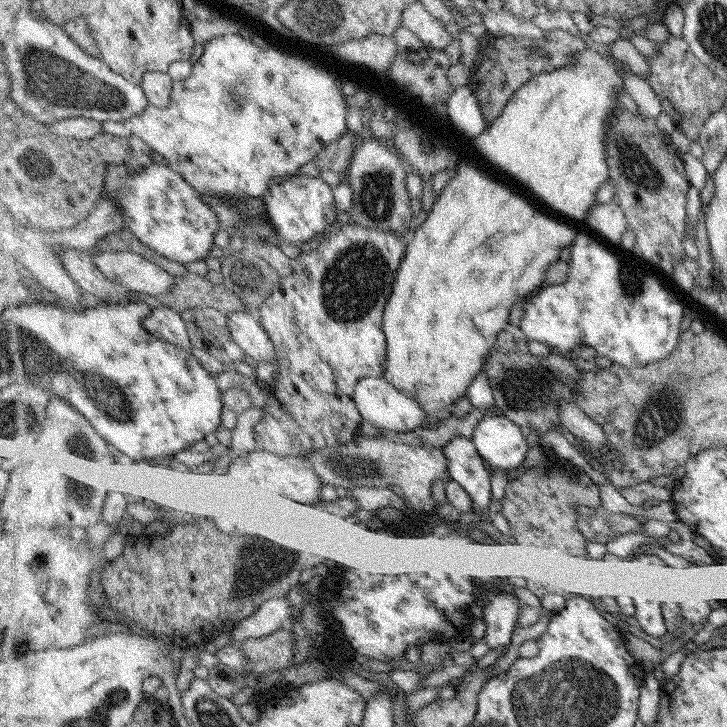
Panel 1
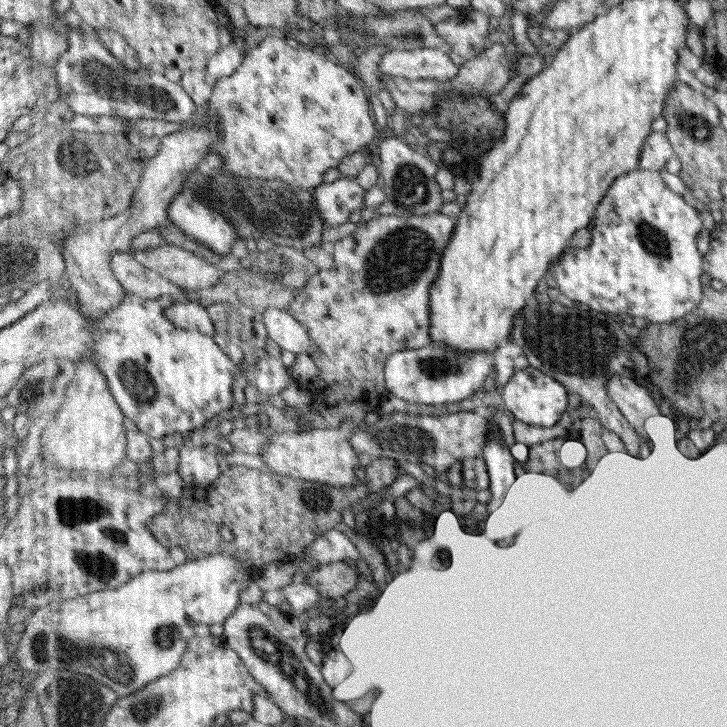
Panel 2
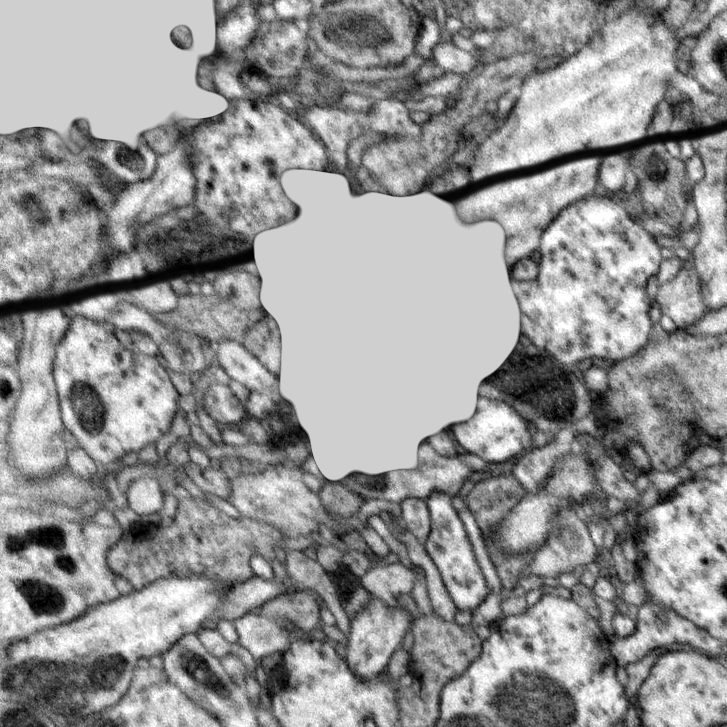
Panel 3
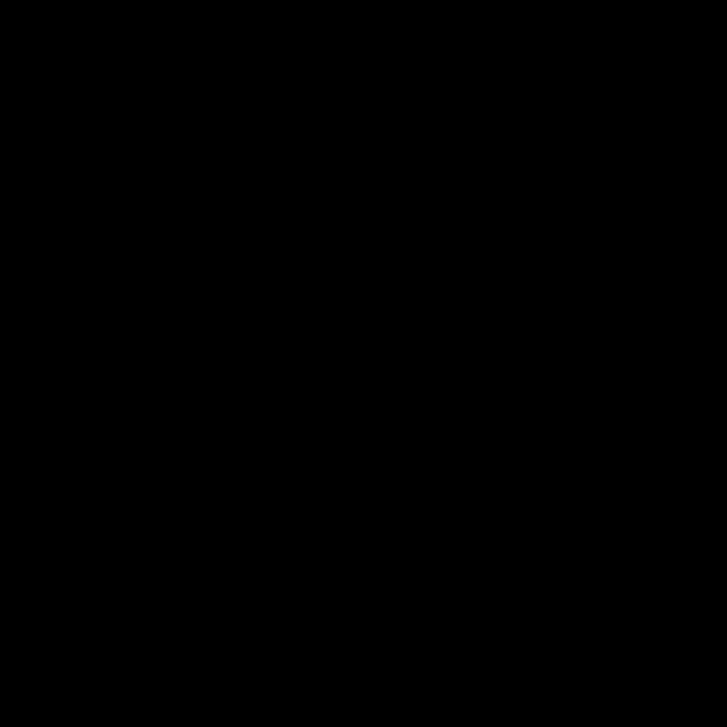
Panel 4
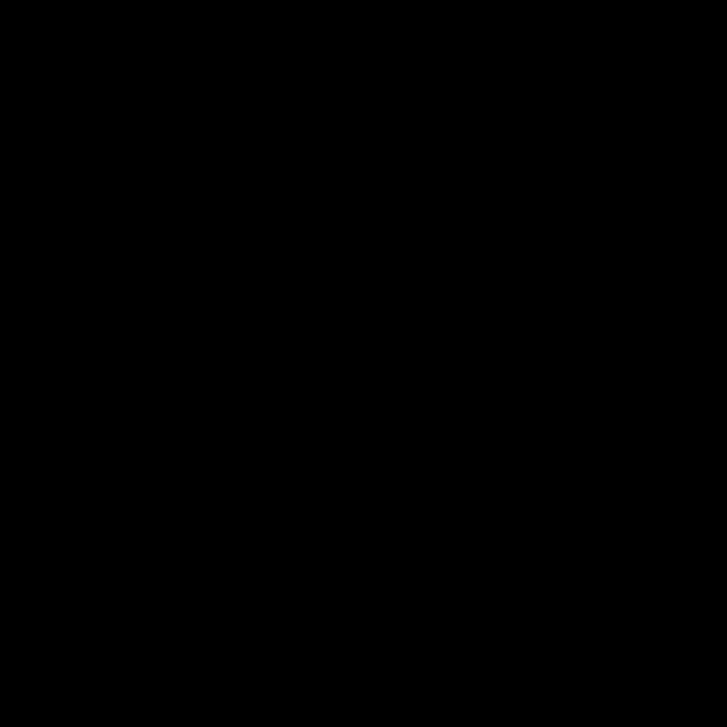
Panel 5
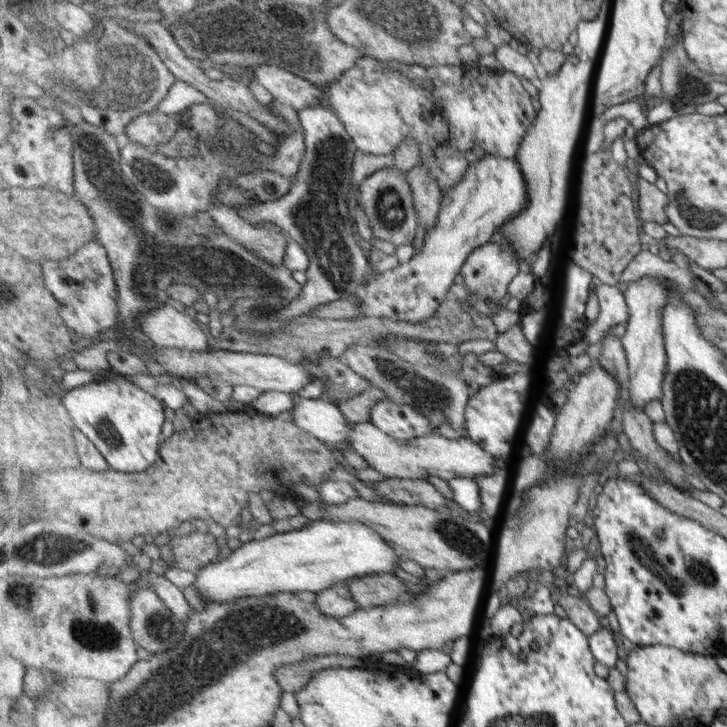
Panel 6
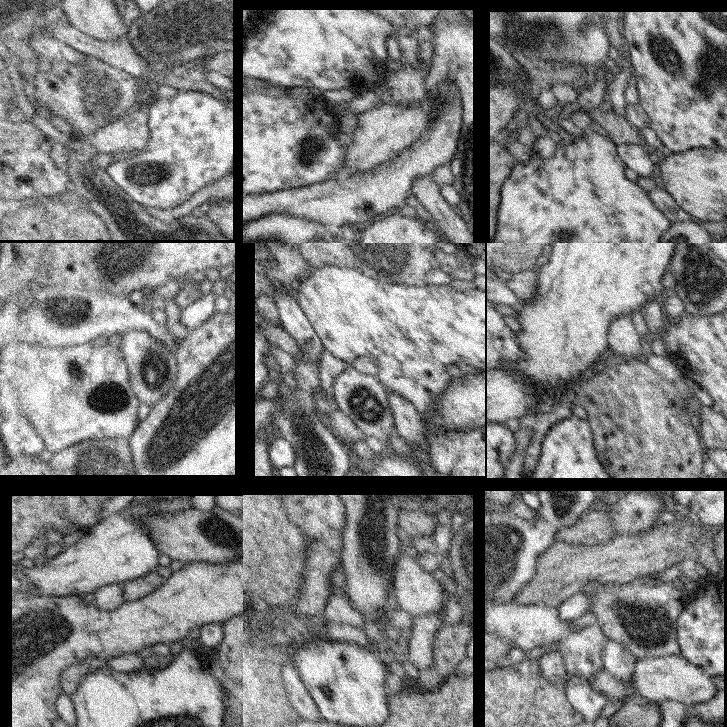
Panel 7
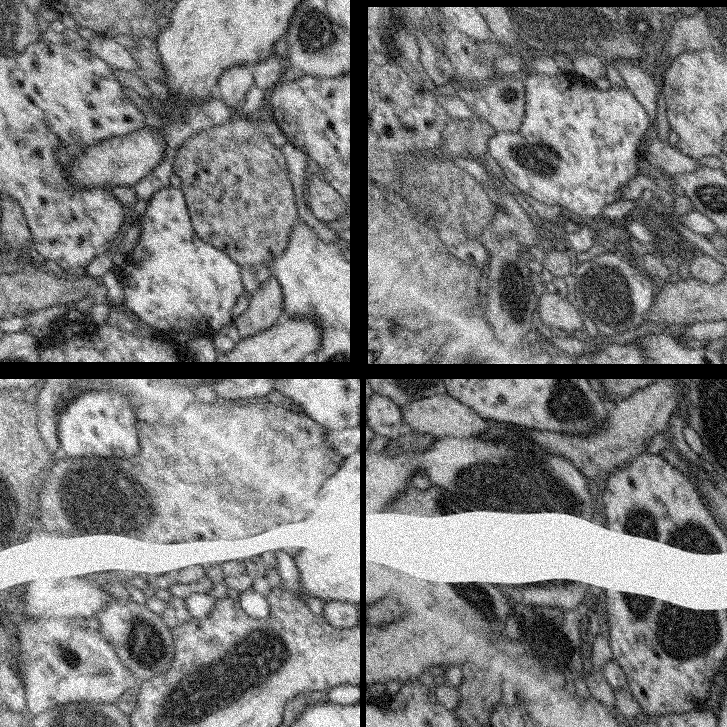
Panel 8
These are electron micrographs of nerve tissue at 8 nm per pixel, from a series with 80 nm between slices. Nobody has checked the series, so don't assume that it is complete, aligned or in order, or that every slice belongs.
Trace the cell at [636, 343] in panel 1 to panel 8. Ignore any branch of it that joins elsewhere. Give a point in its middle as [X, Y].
[178, 283]

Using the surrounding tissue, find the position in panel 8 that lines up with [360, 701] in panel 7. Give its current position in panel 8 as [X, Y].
[113, 439]

